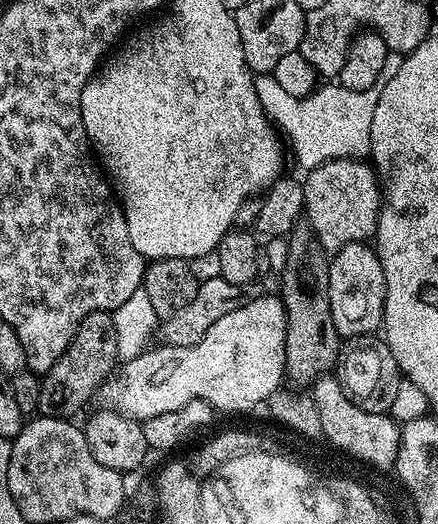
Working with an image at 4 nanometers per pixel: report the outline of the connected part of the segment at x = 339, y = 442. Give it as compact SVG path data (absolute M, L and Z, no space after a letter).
M325 374L311 385L310 395L315 402L318 410L318 420L322 422L323 439L328 439L336 448L341 448L345 457L353 460L361 460L362 462L370 462L377 470L383 468L391 469L395 465L398 458L398 450L400 449L400 429L401 425L392 419L391 415L382 412L367 412L358 406L354 406L354 402L350 402L350 398L342 390L340 381L335 375Z

